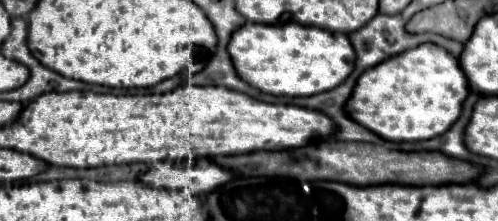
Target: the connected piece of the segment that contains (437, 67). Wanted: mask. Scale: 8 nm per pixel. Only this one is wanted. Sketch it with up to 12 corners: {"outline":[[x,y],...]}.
{"outline":[[424,43],[364,71],[346,109],[394,143],[460,115],[458,59]]}

